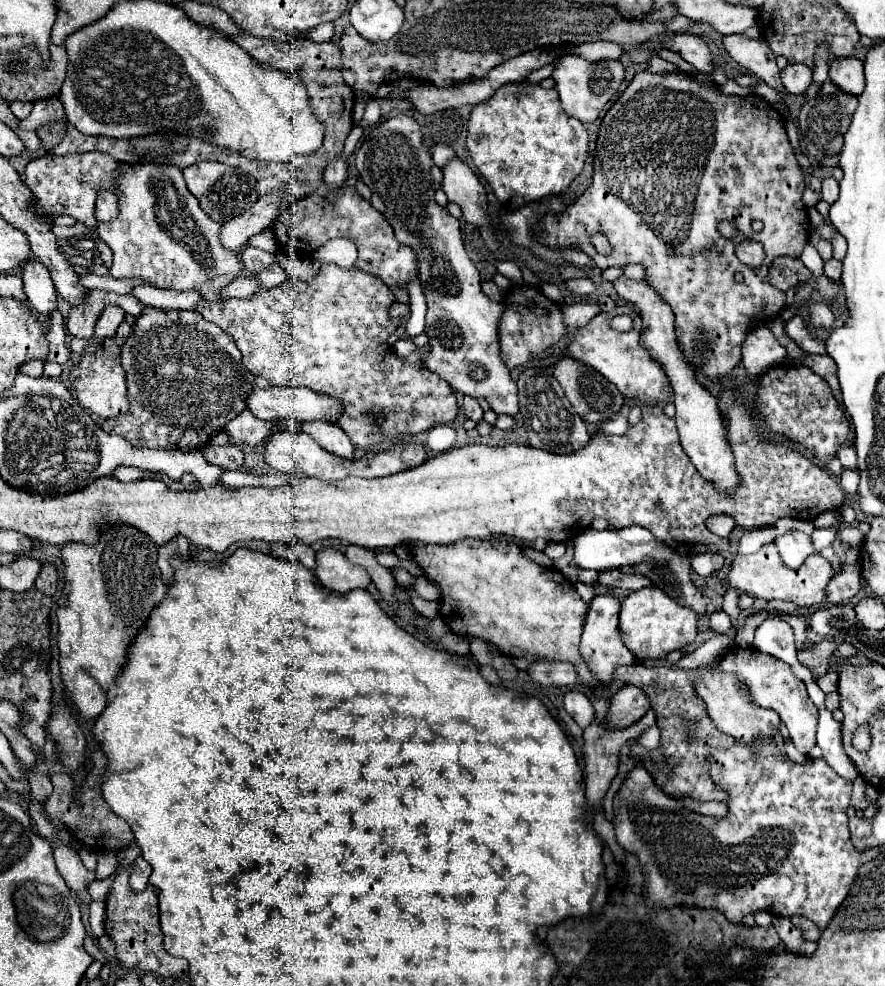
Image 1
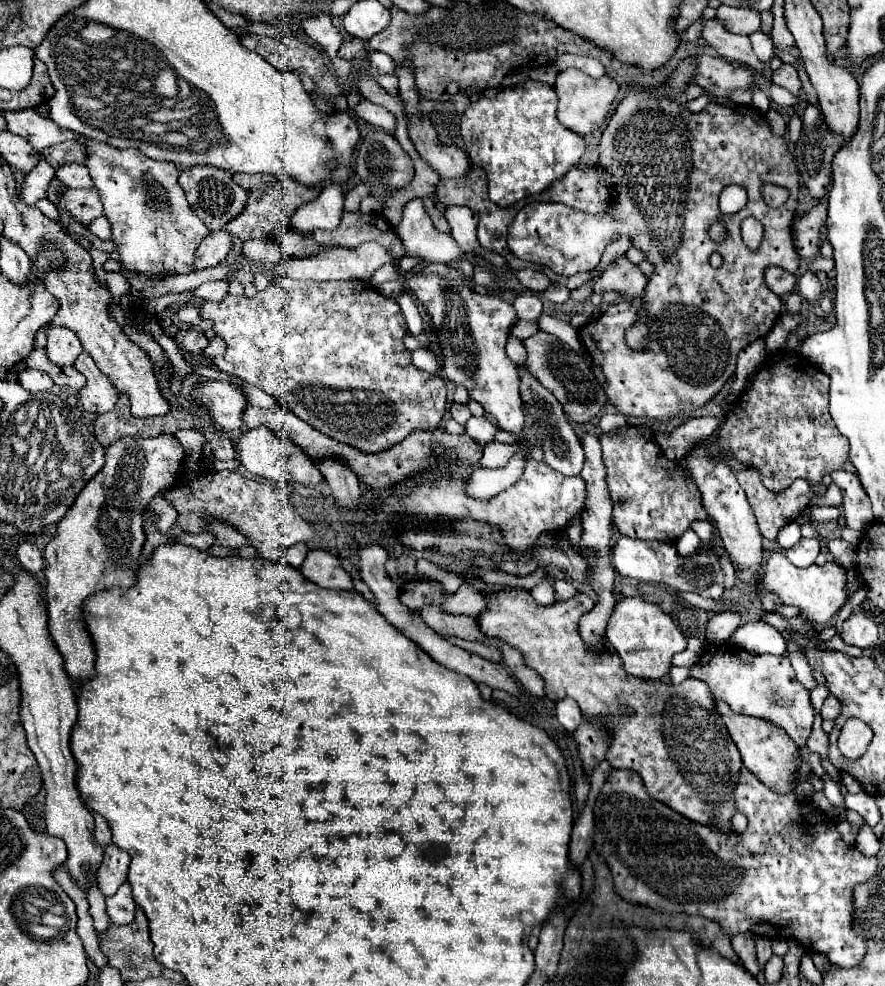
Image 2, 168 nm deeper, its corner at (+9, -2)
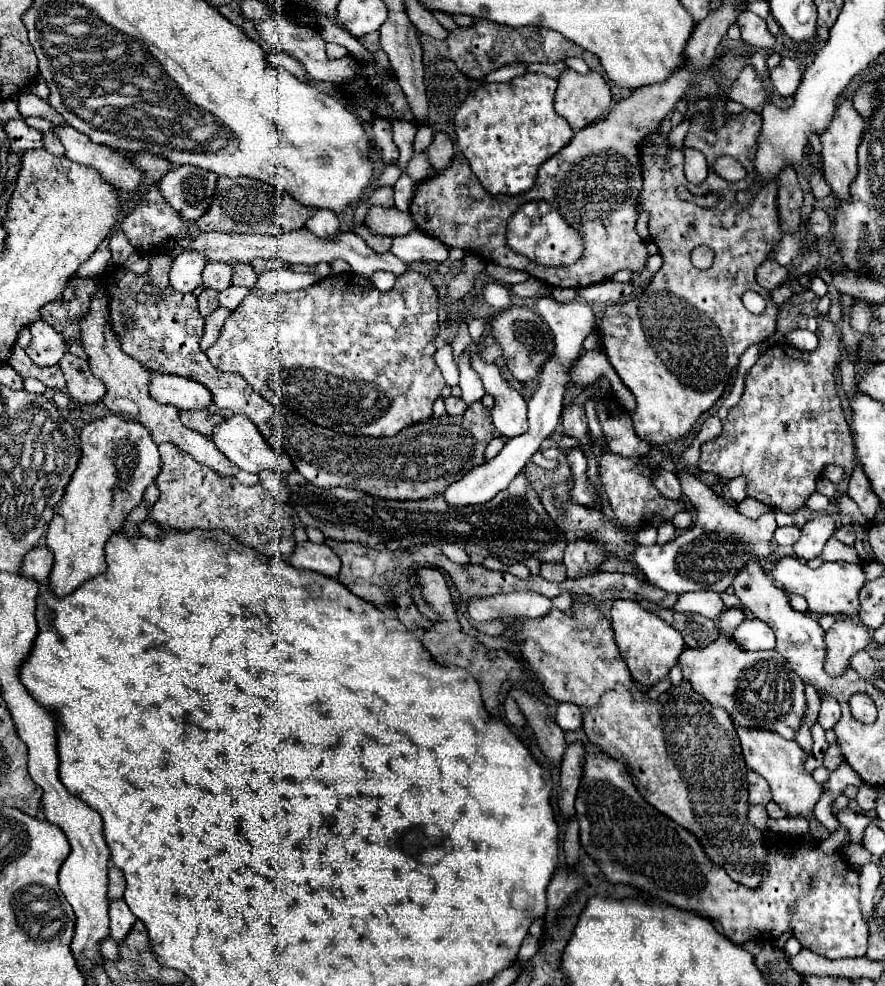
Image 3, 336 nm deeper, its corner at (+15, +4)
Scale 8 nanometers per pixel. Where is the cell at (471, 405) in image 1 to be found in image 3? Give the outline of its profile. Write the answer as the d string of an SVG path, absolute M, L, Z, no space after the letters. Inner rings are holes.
M447 397L445 399L445 407L447 407L447 413L449 415L461 415L461 413L465 413L465 409L467 409L467 403L461 399L461 397Z

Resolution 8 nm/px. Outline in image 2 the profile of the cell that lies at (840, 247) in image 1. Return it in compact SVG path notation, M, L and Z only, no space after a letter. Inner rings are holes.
M817 256L814 261L809 265L809 271L816 273L818 271L823 271L828 273L834 267L833 259L825 259L821 256Z

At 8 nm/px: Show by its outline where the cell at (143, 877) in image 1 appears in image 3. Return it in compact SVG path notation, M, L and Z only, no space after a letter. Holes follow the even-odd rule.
M115 899L109 903L109 927L111 927L111 937L115 943L121 943L121 939L129 933L131 925L137 921L137 917L129 911L127 903L123 899Z

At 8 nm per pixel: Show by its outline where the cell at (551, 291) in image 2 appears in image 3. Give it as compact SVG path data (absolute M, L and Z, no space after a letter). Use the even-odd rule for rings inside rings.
M531 277L531 279L527 279L525 283L513 285L511 289L513 289L513 293L519 295L519 297L533 297L533 299L537 299L537 297L541 297L541 295L547 295L549 285L545 285L543 281Z

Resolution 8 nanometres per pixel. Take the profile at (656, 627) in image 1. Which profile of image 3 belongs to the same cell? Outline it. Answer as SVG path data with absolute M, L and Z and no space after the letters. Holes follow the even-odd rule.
M629 599L613 601L611 627L615 633L615 643L621 651L621 657L627 663L633 679L645 687L651 687L657 681L661 681L663 677L667 677L669 669L675 665L677 657L681 655L681 651L685 647L683 637L681 637L681 633L677 633L677 629L673 629L667 621L663 621L655 613L645 611L637 601L629 601Z

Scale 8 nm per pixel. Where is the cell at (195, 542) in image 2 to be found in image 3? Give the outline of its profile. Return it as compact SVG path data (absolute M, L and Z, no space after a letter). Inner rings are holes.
M143 521L139 529L141 529L141 533L143 533L145 537L149 537L149 539L157 539L157 537L161 537L161 533L165 533L163 527L157 527L157 525L151 523L151 521Z

